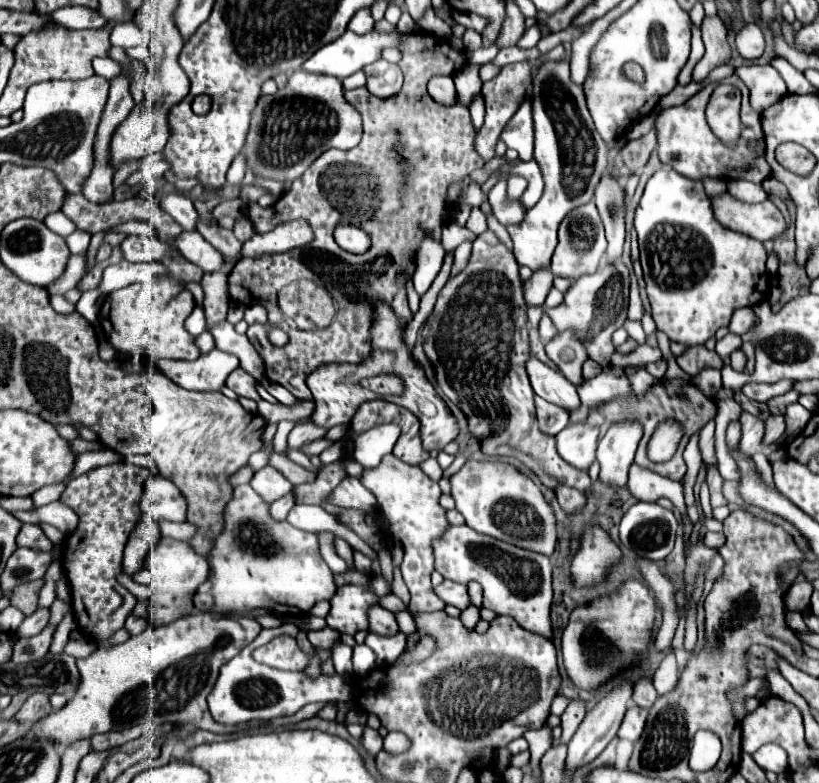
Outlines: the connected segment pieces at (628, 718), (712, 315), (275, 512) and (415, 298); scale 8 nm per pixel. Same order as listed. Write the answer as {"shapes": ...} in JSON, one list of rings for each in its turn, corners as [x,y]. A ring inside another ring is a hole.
{"shapes":[[[[636,705],[630,707],[628,713],[624,715],[624,721],[622,721],[620,729],[618,729],[618,737],[620,739],[628,739],[628,741],[638,741],[638,737],[644,731],[646,717],[648,717],[648,711],[646,709],[640,709]]],[[[674,169],[656,171],[644,189],[638,203],[634,227],[640,241],[640,261],[646,279],[646,291],[652,305],[652,317],[658,331],[664,331],[670,341],[702,345],[714,337],[720,327],[728,327],[734,309],[752,307],[768,299],[770,283],[766,275],[766,251],[760,241],[722,227],[712,211],[710,197],[700,181],[692,181]]],[[[292,489],[288,495],[284,495],[284,497],[280,497],[280,499],[276,499],[276,501],[272,503],[272,509],[270,509],[272,517],[274,517],[276,521],[286,519],[286,515],[288,515],[288,511],[294,507],[294,503],[296,503],[296,497],[294,497],[294,489]]],[[[406,279],[406,295],[408,295],[408,303],[410,303],[410,311],[416,313],[418,311],[418,303],[420,303],[420,295],[416,293],[416,289],[412,287],[412,279]]]]}

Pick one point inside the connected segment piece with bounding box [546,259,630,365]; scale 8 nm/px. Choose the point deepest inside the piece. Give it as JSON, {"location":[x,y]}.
{"location":[595,306]}

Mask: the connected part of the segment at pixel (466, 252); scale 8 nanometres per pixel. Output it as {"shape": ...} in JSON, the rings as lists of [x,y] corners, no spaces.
{"shape":[[[464,241],[462,245],[456,247],[456,251],[454,251],[452,275],[456,275],[460,269],[464,269],[464,265],[468,263],[468,257],[470,257],[470,249],[472,249],[472,241]]]}

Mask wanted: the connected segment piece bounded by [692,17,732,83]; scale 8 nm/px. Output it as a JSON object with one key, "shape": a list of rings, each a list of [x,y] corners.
{"shape":[[[704,17],[702,41],[706,45],[706,53],[694,67],[694,73],[692,73],[694,83],[704,83],[712,69],[728,63],[732,57],[732,47],[728,43],[728,31],[720,17]]]}

